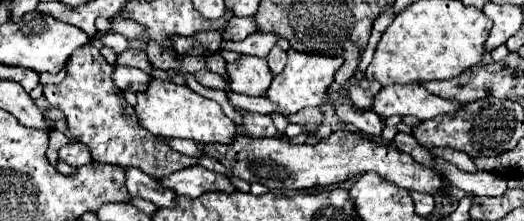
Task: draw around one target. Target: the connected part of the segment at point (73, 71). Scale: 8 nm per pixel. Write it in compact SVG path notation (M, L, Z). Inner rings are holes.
M84 46L68 58L66 78L60 84L44 86L44 96L50 106L64 112L72 138L90 148L94 162L138 168L156 180L166 178L180 168L196 166L198 158L174 152L168 144L160 142L154 134L148 134L148 130L140 126L134 108L124 100L122 90L112 82L112 70L114 66L104 60L100 50L94 46Z

